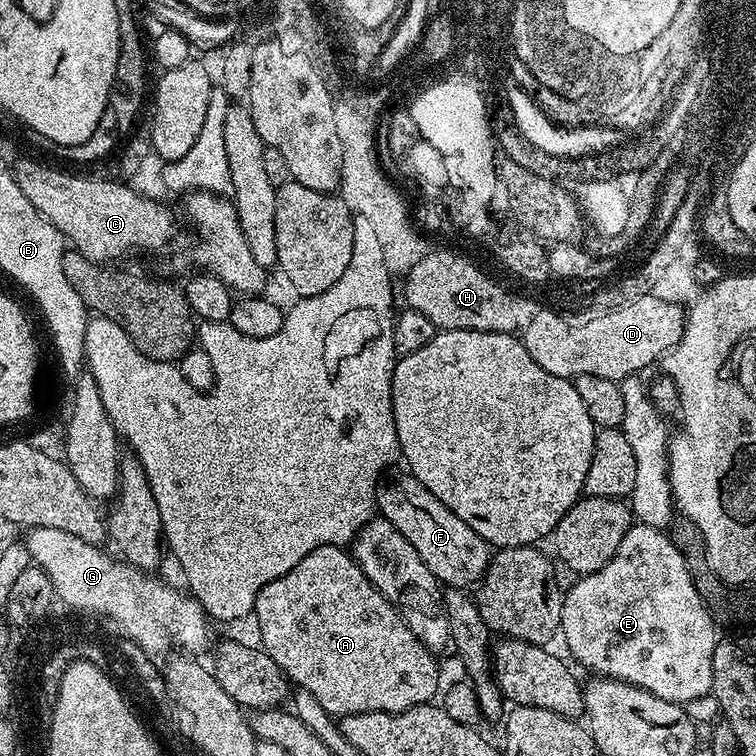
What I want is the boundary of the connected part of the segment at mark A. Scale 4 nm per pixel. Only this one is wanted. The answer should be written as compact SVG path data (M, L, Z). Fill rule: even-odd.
M318 546L318 550L310 550L294 570L262 586L256 599L255 620L264 652L278 662L296 688L314 694L322 709L333 718L359 712L401 712L437 699L441 687L437 657L413 634L410 626L406 626L399 612L374 587L370 578L362 574L347 547Z

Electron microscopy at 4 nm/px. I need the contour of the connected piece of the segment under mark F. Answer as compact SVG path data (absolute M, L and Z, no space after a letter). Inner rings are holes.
M410 474L404 476L389 475L376 486L376 506L379 515L388 520L414 550L418 550L418 558L430 566L441 585L449 588L471 589L484 579L484 571L492 558L493 549L458 514L454 514L422 482L418 482Z

